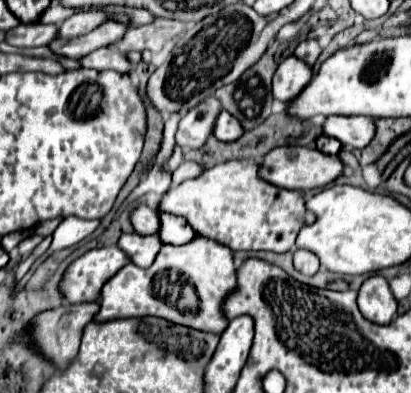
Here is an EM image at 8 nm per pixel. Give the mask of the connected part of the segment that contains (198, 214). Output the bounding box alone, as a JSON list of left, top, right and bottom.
[158,160,312,252]

